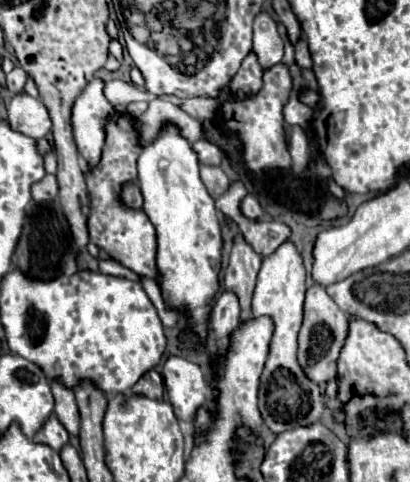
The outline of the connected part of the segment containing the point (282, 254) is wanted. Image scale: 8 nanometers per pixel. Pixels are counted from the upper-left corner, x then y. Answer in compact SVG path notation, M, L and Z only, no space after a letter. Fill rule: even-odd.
M293 242L281 244L273 254L263 258L261 270L257 274L257 286L253 292L251 312L253 316L267 314L273 318L275 332L269 348L269 358L263 368L261 388L259 388L259 410L265 426L279 434L295 426L307 426L321 420L325 412L325 396L321 388L311 382L297 364L297 332L303 320L303 300L305 300L305 266L301 254Z

